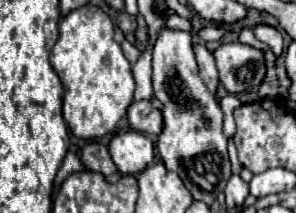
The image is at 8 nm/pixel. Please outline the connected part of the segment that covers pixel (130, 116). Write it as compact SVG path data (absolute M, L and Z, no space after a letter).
M134 101L128 107L126 119L128 119L128 125L134 131L142 131L142 133L148 133L148 135L158 135L164 127L162 111L152 107L150 101L138 101L138 103Z

